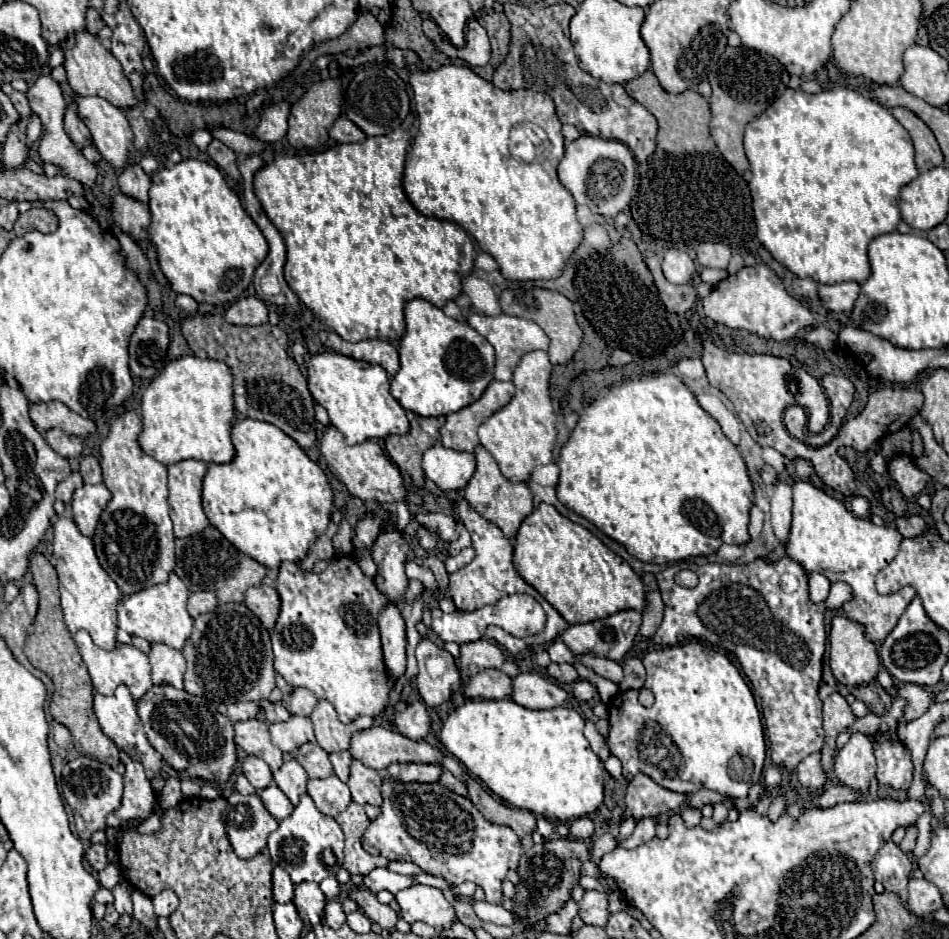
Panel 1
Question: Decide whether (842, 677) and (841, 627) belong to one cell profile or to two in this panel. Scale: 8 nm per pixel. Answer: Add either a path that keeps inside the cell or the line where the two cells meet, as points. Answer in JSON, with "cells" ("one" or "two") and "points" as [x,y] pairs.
{"cells":"one","points":[[840,676]]}

